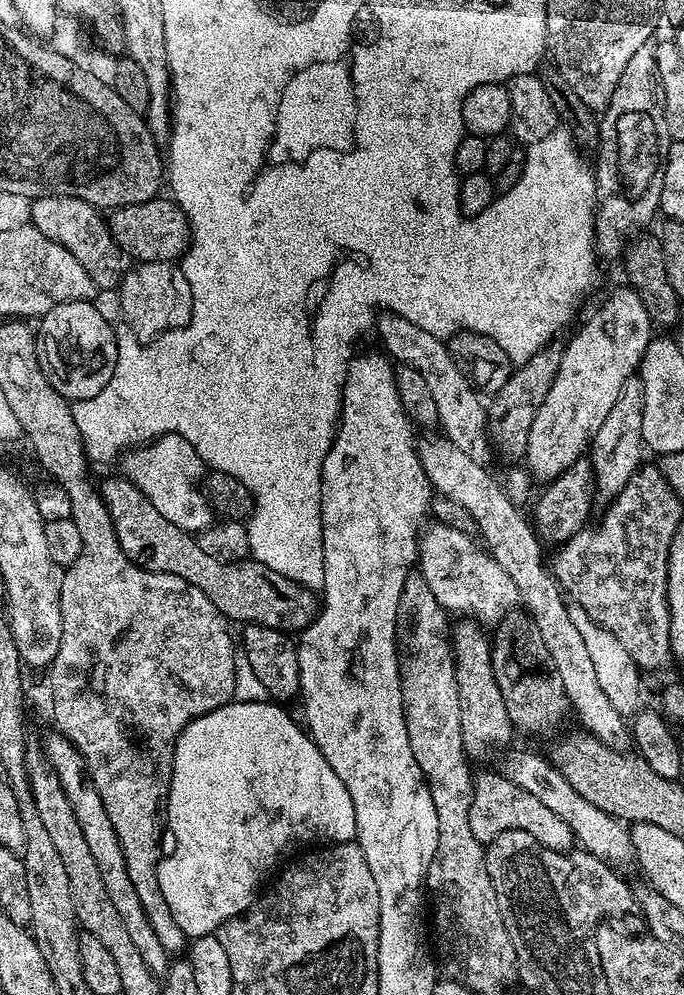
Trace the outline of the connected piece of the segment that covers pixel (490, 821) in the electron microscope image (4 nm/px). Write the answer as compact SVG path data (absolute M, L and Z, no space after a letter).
M501 774L475 777L472 785L472 805L470 806L470 830L474 830L474 838L487 846L498 834L506 830L526 830L530 838L538 838L542 846L555 852L567 852L573 847L574 837L570 826L558 818L547 806L542 806L534 794L526 794L522 786L514 786Z

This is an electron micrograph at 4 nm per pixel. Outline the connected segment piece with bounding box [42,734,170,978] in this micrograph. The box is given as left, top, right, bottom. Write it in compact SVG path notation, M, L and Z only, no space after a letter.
M51 734L42 743L42 751L52 772L58 774L58 782L62 782L62 790L66 790L66 798L70 798L70 810L74 810L74 818L78 818L78 826L82 826L82 838L94 854L94 862L102 874L102 883L106 886L106 894L110 902L118 910L122 922L126 925L130 942L134 942L138 954L142 954L142 962L146 962L146 970L157 978L162 978L168 973L170 954L158 942L158 934L150 927L150 918L146 918L146 910L138 899L138 892L134 890L134 884L130 882L130 876L126 870L124 851L118 842L118 836L114 834L114 826L110 826L110 820L106 814L106 808L102 806L102 800L98 798L98 792L86 783L84 760L79 752L59 734Z

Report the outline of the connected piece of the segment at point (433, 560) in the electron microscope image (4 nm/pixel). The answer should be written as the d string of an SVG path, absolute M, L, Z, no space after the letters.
M439 522L430 524L418 536L418 575L430 586L430 594L438 598L445 613L457 612L457 617L487 626L498 623L504 612L520 604L518 586L510 574L469 533Z

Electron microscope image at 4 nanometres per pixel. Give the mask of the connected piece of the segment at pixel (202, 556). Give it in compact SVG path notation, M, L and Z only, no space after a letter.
M108 476L99 482L98 491L110 514L118 546L139 568L186 578L190 586L198 586L198 590L218 606L225 618L232 622L240 620L241 625L261 624L285 634L299 634L316 619L318 596L313 589L303 588L298 582L278 574L278 570L270 570L270 566L251 558L227 564L206 554L193 533L183 532L174 522L166 522L166 518L150 506L150 498L146 498L142 490L135 488L127 478L117 476Z

